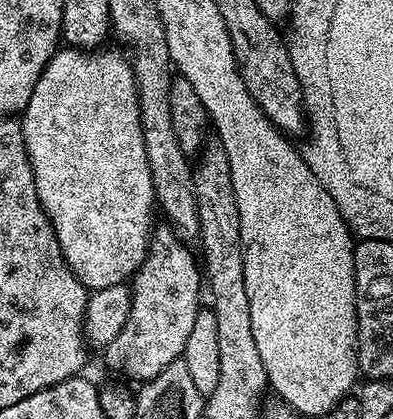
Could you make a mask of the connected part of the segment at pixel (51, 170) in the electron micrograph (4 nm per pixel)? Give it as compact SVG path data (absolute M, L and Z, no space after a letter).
M65 46L54 52L19 116L41 209L51 222L67 266L86 290L125 284L144 262L155 228L155 193L143 142L137 80L126 53L109 47L92 52Z

